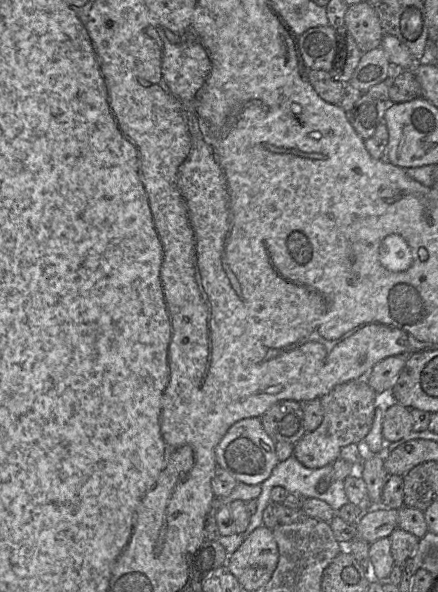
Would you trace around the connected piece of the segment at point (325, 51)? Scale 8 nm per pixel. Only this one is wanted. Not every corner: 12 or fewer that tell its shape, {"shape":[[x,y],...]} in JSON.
{"shape":[[308,29],[299,37],[305,68],[329,72],[336,30]]}

